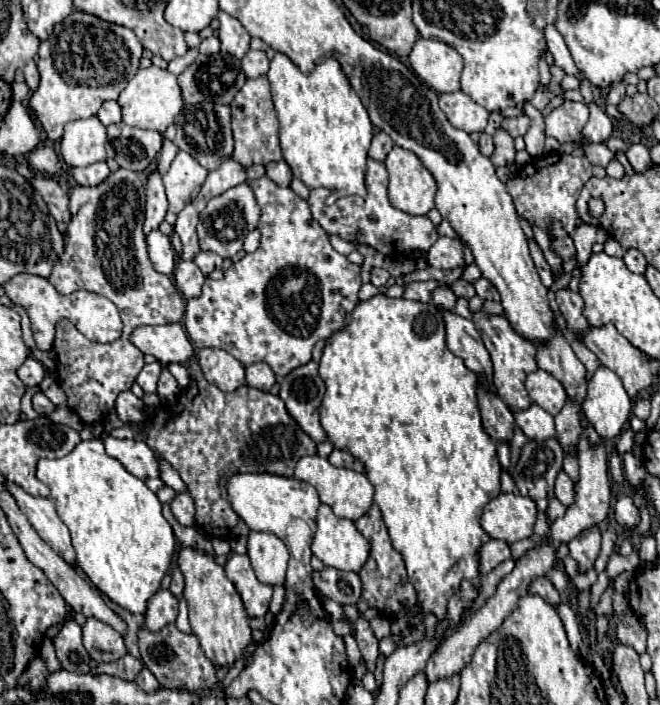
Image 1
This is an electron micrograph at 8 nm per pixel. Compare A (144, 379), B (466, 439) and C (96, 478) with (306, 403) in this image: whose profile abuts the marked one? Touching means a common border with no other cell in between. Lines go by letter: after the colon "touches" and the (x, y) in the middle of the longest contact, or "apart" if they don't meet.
A: apart
B: touches (321, 401)
C: apart

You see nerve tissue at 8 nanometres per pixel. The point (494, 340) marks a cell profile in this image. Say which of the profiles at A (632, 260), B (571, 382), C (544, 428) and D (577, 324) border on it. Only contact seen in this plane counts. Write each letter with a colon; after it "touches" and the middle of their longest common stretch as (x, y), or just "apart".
A: apart
B: touches (535, 356)
C: touches (522, 410)
D: apart

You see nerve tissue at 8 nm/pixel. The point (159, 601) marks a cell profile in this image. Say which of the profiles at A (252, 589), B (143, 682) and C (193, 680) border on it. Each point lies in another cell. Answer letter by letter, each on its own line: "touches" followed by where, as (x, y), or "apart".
A: apart
B: apart
C: touches (159, 629)

